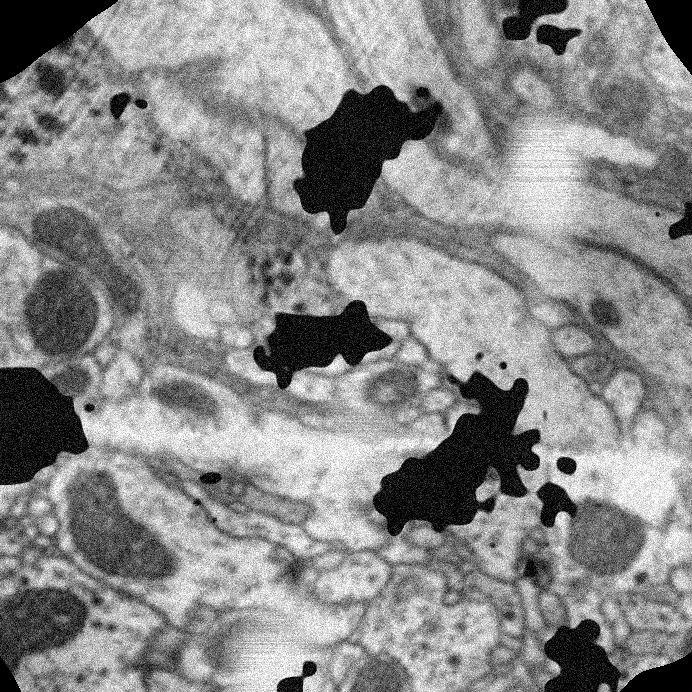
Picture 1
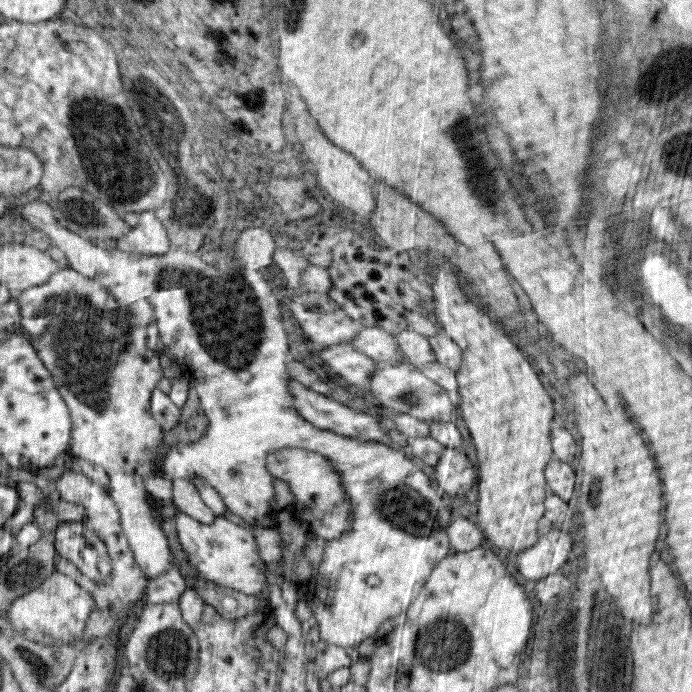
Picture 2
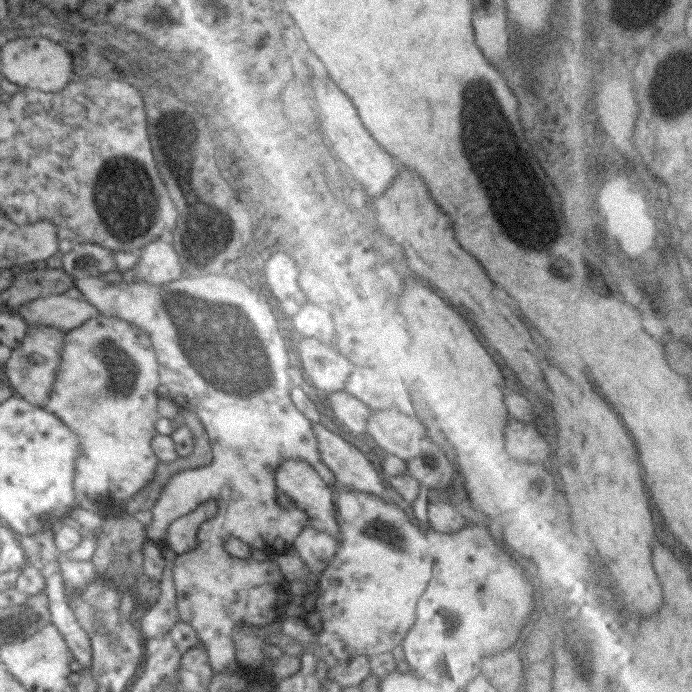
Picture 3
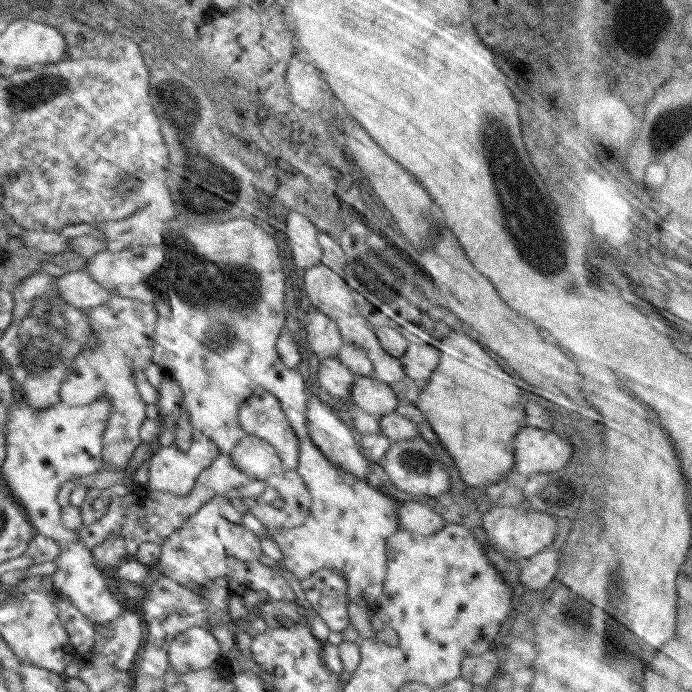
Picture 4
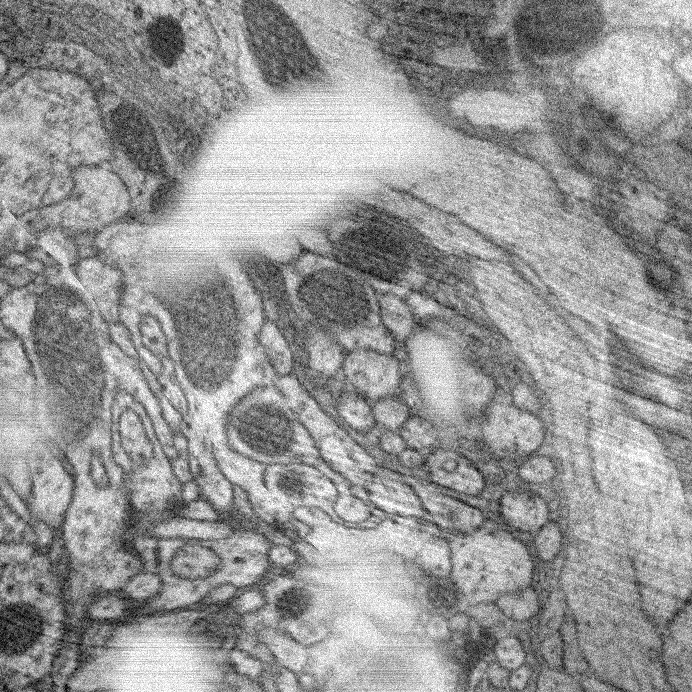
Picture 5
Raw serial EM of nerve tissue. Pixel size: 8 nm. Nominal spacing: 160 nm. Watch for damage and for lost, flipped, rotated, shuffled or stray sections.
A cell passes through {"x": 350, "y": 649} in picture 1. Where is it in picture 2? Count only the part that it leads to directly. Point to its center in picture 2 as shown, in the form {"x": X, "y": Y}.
{"x": 169, "y": 589}

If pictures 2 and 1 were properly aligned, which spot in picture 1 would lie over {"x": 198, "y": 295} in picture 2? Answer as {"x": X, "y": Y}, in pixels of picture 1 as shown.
{"x": 159, "y": 410}

